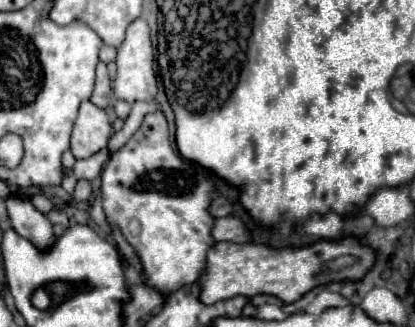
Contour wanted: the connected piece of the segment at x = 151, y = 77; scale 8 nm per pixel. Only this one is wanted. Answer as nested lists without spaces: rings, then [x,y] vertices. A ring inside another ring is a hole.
[[[136,19],[126,29],[126,39],[118,47],[118,57],[116,57],[118,75],[116,75],[116,81],[114,81],[116,99],[124,99],[128,103],[152,101],[158,93],[158,77],[156,77],[156,71],[154,71],[154,63],[156,63],[156,57],[154,57],[154,47],[152,47],[148,23],[144,19]]]

